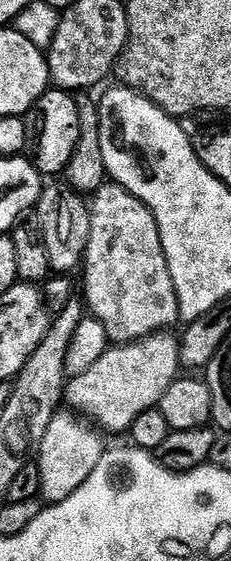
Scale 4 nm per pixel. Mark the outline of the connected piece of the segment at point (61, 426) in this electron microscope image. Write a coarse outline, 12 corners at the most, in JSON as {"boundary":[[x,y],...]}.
{"boundary":[[65,409],[39,440],[40,498],[62,503],[106,458],[102,432]]}

